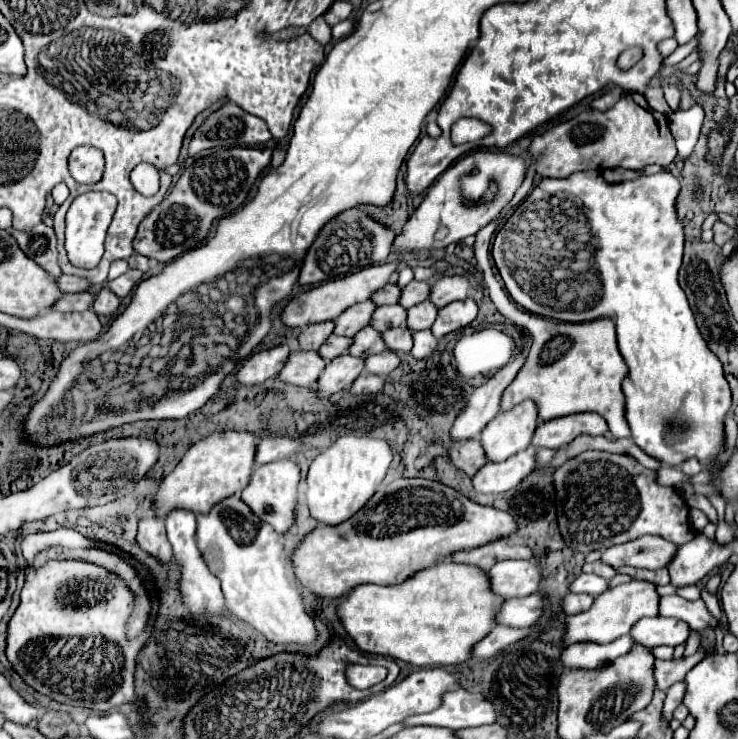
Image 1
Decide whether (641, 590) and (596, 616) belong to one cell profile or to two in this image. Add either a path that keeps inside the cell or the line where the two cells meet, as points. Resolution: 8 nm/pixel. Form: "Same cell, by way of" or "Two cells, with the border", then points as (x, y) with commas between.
Same cell, by way of (618, 597)

